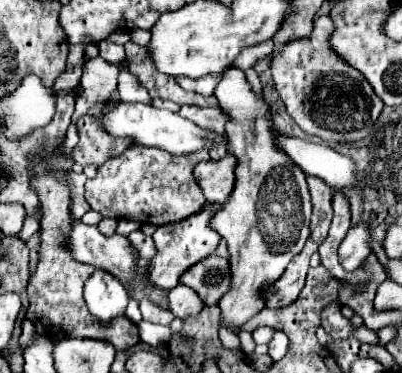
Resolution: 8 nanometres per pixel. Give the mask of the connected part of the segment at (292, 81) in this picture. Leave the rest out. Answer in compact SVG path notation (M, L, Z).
M319 17L309 37L289 43L281 53L271 57L271 73L287 113L303 133L327 143L353 143L371 133L385 103L363 73L329 47L331 35L331 17Z

